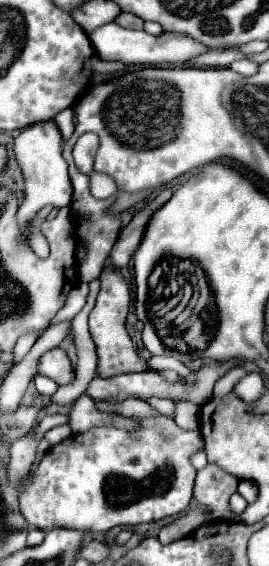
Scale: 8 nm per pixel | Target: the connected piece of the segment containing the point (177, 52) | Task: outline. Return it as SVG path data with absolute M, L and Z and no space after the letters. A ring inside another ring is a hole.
M115 22L99 27L99 30L89 34L91 44L99 52L101 60L107 62L123 62L131 66L185 66L193 58L207 54L207 52L223 52L223 50L233 50L229 46L219 46L219 48L207 48L201 42L195 42L187 34L173 34L173 32L163 32L161 36L151 36L145 30L134 30L122 28Z

